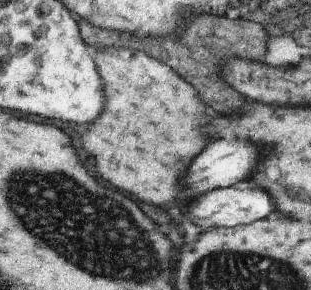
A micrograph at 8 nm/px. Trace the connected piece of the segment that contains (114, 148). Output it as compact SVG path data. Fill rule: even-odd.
M130 46L104 47L91 50L92 63L96 73L100 76L100 83L104 90L102 113L82 135L82 149L88 155L96 155L96 171L104 181L110 181L116 189L130 193L142 203L150 203L154 207L172 207L176 203L178 191L178 205L184 207L188 199L182 195L180 177L188 169L188 163L194 155L198 155L206 145L206 125L210 117L204 111L204 103L198 99L196 91L182 81L182 78L165 63L150 57L144 51Z

